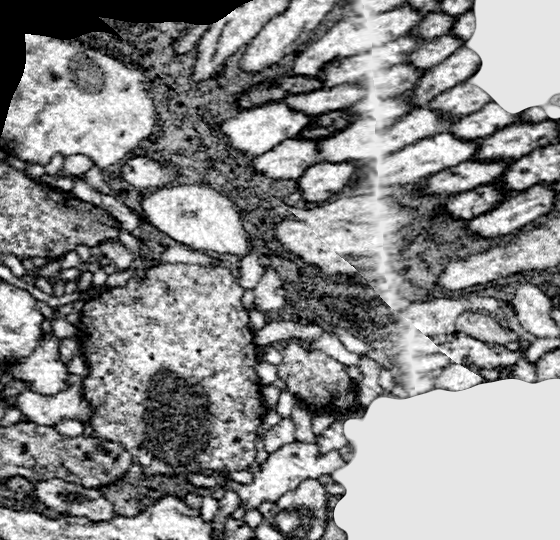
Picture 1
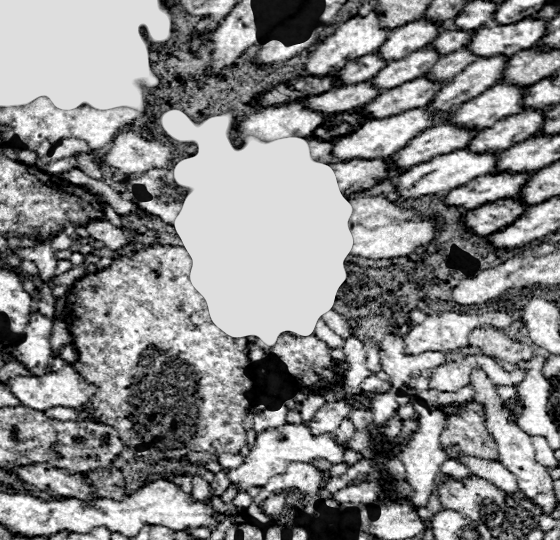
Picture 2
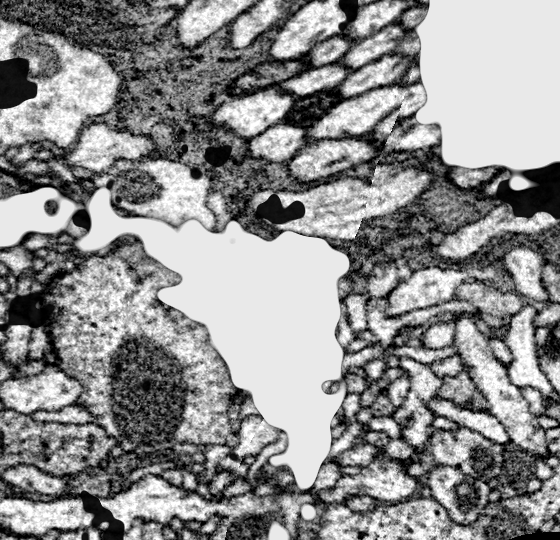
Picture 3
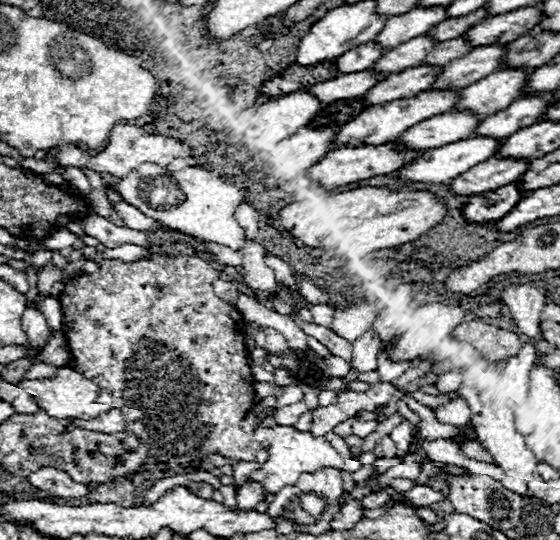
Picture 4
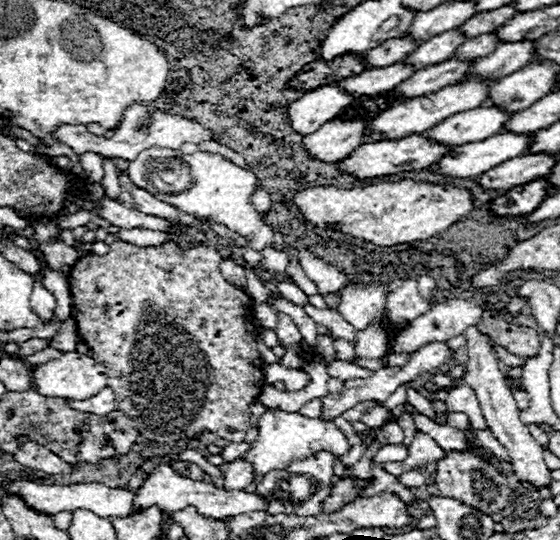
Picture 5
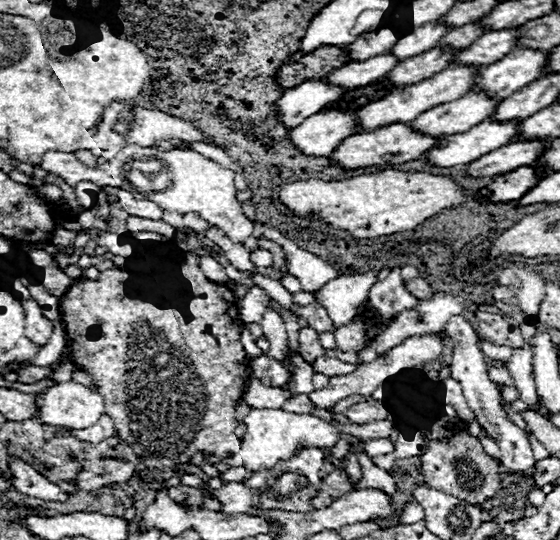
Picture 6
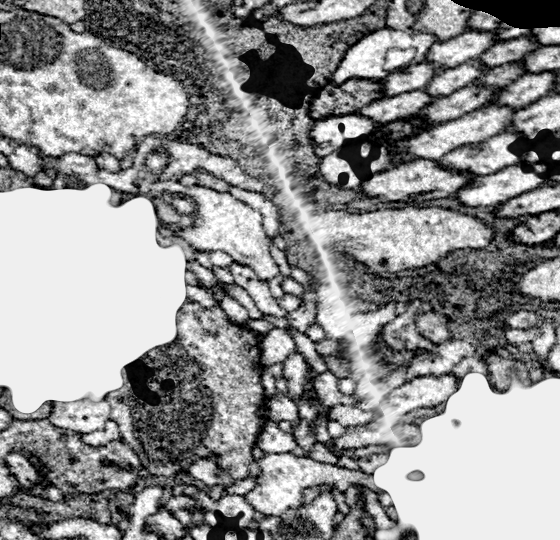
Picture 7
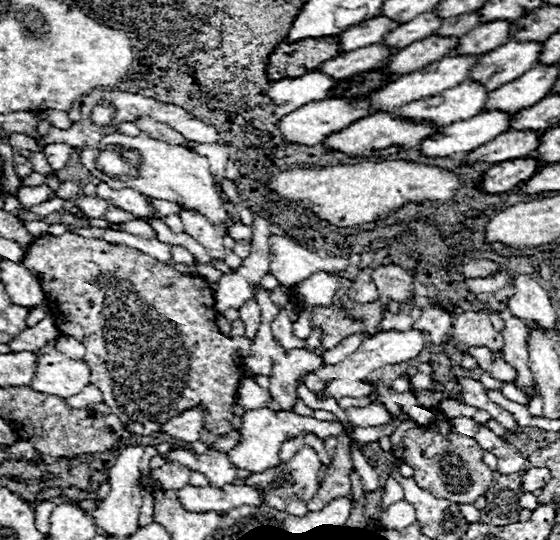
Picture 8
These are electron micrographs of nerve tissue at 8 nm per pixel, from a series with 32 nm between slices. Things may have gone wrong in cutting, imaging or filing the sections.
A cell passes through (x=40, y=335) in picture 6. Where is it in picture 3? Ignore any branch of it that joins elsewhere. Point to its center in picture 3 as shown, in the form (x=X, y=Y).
(x=15, y=352)

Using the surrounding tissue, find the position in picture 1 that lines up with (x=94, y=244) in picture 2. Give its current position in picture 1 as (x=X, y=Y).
(x=105, y=261)

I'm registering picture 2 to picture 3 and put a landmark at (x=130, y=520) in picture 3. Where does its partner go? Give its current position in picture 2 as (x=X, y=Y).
(x=140, y=523)

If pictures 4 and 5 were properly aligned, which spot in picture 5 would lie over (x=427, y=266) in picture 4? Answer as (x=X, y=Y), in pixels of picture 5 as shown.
(x=448, y=264)

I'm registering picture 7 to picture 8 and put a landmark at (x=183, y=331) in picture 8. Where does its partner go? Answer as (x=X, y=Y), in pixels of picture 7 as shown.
(x=208, y=372)

